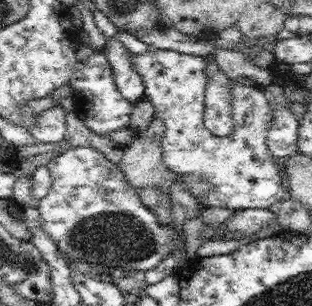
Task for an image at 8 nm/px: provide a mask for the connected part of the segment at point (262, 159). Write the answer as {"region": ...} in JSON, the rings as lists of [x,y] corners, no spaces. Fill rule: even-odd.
{"region":[[[155,48],[129,57],[133,69],[143,79],[145,98],[152,102],[155,114],[165,125],[161,140],[165,166],[180,176],[197,174],[210,184],[210,191],[199,198],[203,208],[268,209],[283,200],[285,177],[265,143],[273,109],[263,94],[263,87],[231,81],[230,102],[235,126],[231,134],[218,137],[207,130],[203,120],[207,88],[207,61],[203,57]]]}

